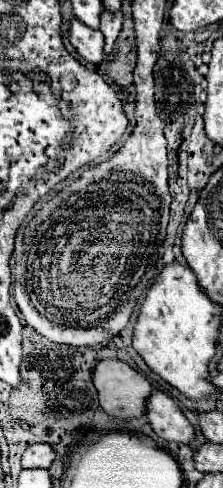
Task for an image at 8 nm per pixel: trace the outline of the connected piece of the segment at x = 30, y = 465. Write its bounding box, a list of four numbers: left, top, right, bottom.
[22,443,56,469]

